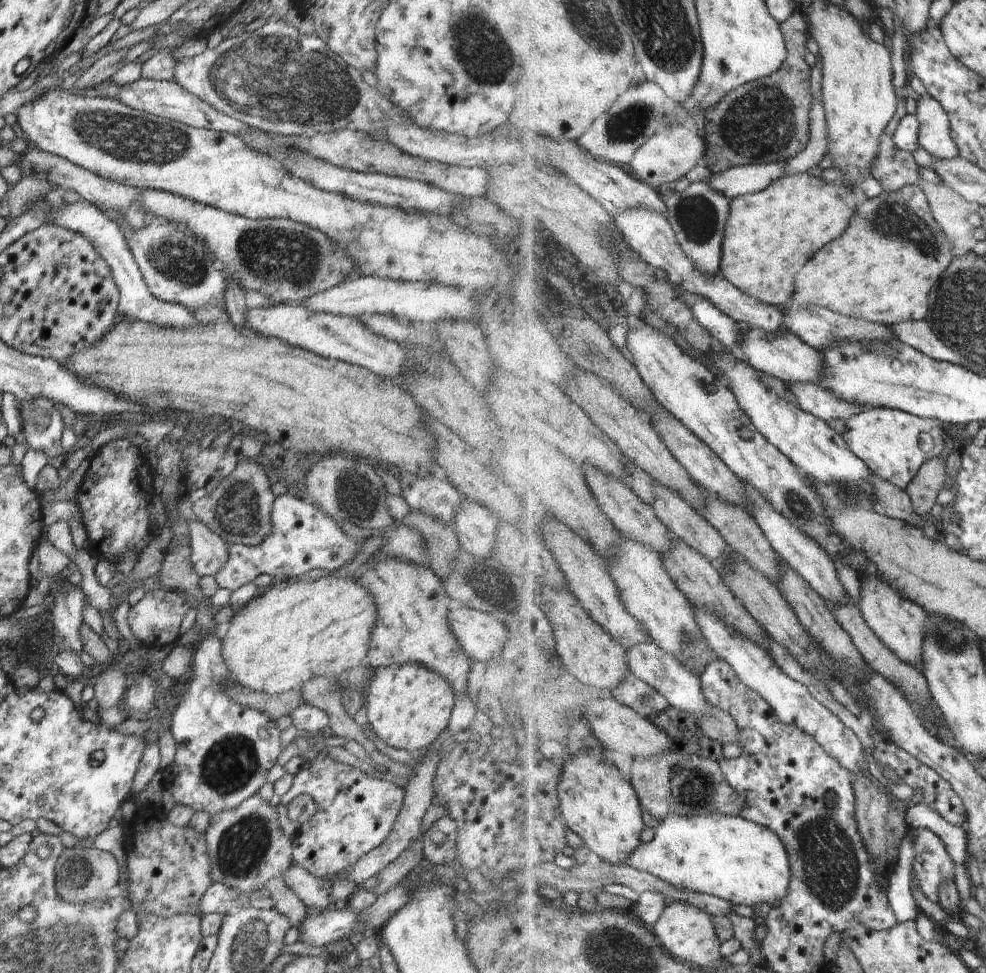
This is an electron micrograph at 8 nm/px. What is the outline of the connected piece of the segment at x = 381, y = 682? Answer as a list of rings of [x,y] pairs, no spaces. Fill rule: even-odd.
[[[413,663],[379,667],[373,670],[363,697],[369,721],[368,730],[371,730],[384,744],[415,755],[428,750],[442,734],[446,734],[445,731],[455,706],[455,697],[450,684],[433,671]]]

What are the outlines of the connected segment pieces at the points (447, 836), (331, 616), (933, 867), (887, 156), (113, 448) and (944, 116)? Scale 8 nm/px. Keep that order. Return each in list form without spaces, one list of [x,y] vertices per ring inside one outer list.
[[[447,816],[440,818],[423,834],[423,859],[436,865],[448,864],[456,857],[456,824]]]
[[[328,575],[314,582],[303,578],[271,587],[235,612],[230,629],[221,642],[222,657],[230,670],[231,682],[250,690],[280,695],[300,690],[315,677],[338,678],[348,670],[361,667],[366,663],[371,633],[378,619],[377,608],[372,602],[370,592],[356,578],[336,579]]]
[[[923,827],[915,829],[915,850],[914,875],[918,877],[926,897],[940,904],[943,888],[956,879],[956,862],[945,841],[936,832]]]
[[[885,135],[871,173],[885,192],[894,193],[922,182],[922,168],[914,153],[902,151],[893,137]]]
[[[129,439],[114,440],[98,448],[75,499],[81,509],[81,522],[88,535],[89,544],[85,549],[98,561],[108,560],[116,564],[131,546],[141,553],[153,540],[155,534],[150,527],[149,518],[150,504],[155,494],[153,480],[154,474],[148,460]]]
[[[931,95],[922,97],[916,114],[920,120],[921,147],[926,148],[937,159],[956,159],[961,151],[954,140],[950,114]]]

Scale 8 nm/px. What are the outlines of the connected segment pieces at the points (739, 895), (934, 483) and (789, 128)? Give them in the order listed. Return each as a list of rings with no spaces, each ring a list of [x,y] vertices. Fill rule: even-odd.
[[[706,814],[694,817],[671,815],[656,829],[656,838],[642,844],[627,862],[630,867],[647,871],[668,883],[699,893],[707,893],[733,904],[756,906],[769,904],[772,907],[782,903],[793,880],[793,866],[789,849],[773,829],[742,817],[741,815]]]
[[[942,457],[928,460],[907,489],[912,498],[915,512],[924,518],[932,512],[932,508],[937,504],[936,500],[938,500],[940,490],[945,488],[945,462]]]
[[[805,10],[796,12],[787,22],[781,24],[788,42],[789,59],[785,67],[777,74],[767,79],[750,82],[736,91],[733,91],[723,103],[712,107],[706,112],[705,138],[708,142],[708,151],[703,164],[713,173],[724,173],[733,167],[756,165],[768,162],[773,164],[781,161],[790,161],[801,154],[811,144],[811,113],[815,104],[812,96],[812,68],[806,60],[808,54],[808,42],[812,36],[811,22],[808,20]]]

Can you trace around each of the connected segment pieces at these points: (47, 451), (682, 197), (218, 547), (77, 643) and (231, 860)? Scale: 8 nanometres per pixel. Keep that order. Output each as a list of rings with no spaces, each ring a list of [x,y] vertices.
[[[38,398],[19,402],[19,409],[28,446],[43,452],[50,462],[62,463],[66,456],[62,446],[67,433],[54,404]]]
[[[707,182],[692,183],[683,192],[674,192],[667,200],[668,218],[678,236],[678,241],[700,272],[706,272],[708,275],[718,275],[722,272],[726,228],[732,212],[731,202],[731,199],[713,190],[711,184]]]
[[[188,520],[191,539],[191,558],[195,574],[215,577],[222,571],[229,558],[227,543],[213,534],[208,527],[197,521]]]
[[[70,584],[60,591],[54,600],[54,608],[51,611],[52,626],[55,635],[64,642],[59,646],[66,651],[80,655],[83,645],[80,637],[80,626],[83,624],[83,605],[85,595],[82,590]]]
[[[258,794],[243,801],[237,808],[212,816],[204,836],[213,883],[221,883],[246,895],[265,890],[270,880],[282,878],[294,864],[292,844],[282,833],[275,807]]]

